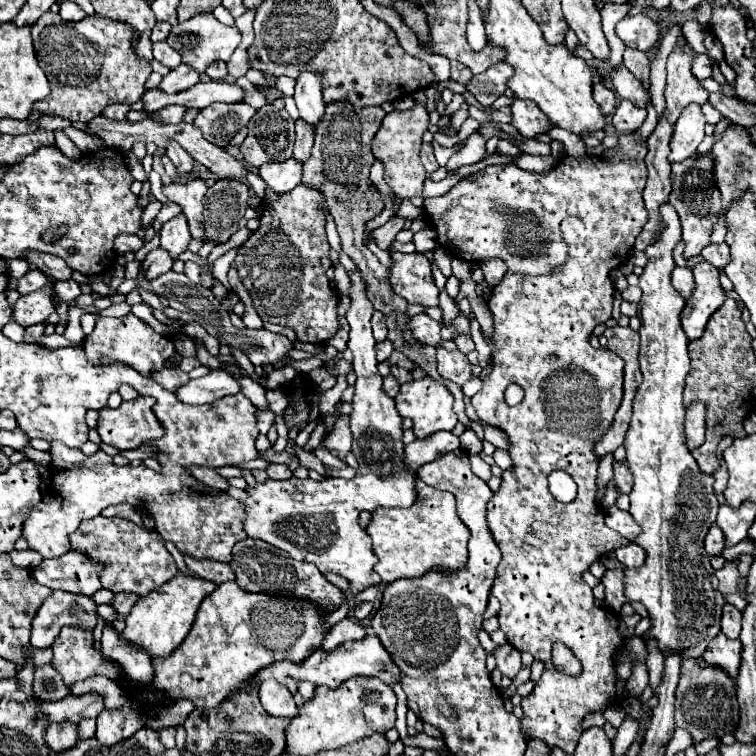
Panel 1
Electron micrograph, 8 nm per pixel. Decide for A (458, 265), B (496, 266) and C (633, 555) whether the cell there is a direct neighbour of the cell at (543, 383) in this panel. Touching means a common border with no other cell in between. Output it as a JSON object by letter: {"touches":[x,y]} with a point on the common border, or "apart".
{"A":{"touches":[461,258]},"B":{"touches":[505,266]},"C":{"touches":[622,546]}}

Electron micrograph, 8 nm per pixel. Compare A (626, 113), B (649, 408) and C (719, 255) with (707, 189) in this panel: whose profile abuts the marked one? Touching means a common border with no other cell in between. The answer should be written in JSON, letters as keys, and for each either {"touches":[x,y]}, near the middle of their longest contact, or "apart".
{"A":"apart","B":{"touches":[678,218]},"C":{"touches":[704,246]}}

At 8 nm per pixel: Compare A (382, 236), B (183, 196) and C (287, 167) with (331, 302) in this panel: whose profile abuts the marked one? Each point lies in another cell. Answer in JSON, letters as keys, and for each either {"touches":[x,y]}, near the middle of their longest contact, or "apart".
{"A":"apart","B":"apart","C":{"touches":[285,191]}}

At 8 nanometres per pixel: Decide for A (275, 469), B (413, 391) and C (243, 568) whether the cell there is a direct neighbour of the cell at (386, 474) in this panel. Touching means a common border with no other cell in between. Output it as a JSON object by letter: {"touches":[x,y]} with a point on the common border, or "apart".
{"A":{"touches":[279,480]},"B":{"touches":[397,409]},"C":{"touches":[288,553]}}

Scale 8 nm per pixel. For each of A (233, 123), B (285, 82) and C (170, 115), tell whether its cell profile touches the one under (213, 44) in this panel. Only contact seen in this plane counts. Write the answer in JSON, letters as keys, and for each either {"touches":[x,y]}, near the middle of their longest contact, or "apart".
{"A":"apart","B":"apart","C":"apart"}

